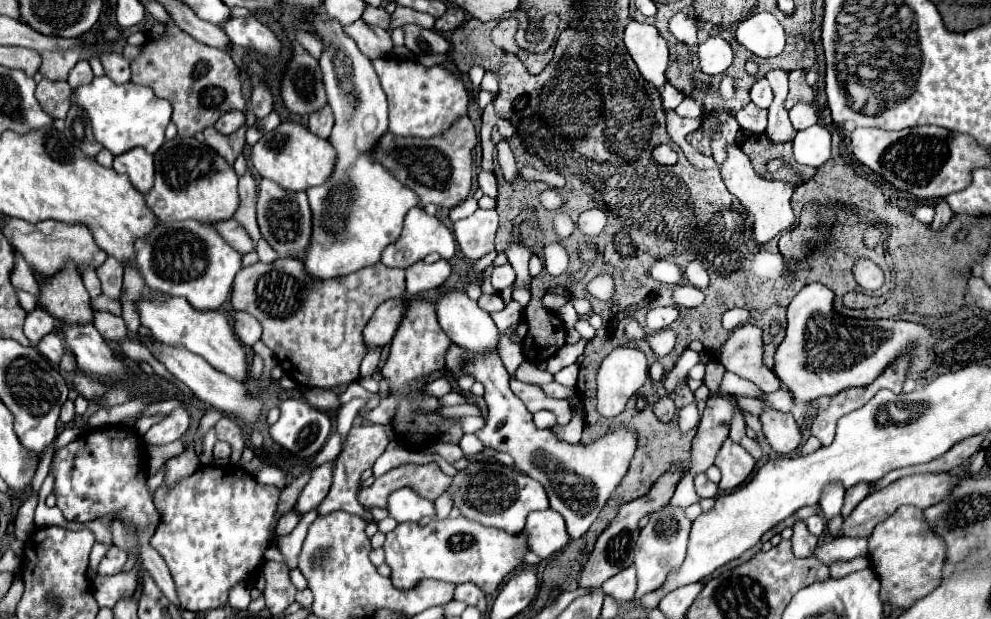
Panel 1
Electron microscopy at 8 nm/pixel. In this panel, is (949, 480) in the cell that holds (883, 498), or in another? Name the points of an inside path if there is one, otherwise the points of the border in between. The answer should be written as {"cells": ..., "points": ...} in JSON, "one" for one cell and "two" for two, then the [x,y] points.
{"cells":"one","points":[[916,481]]}

